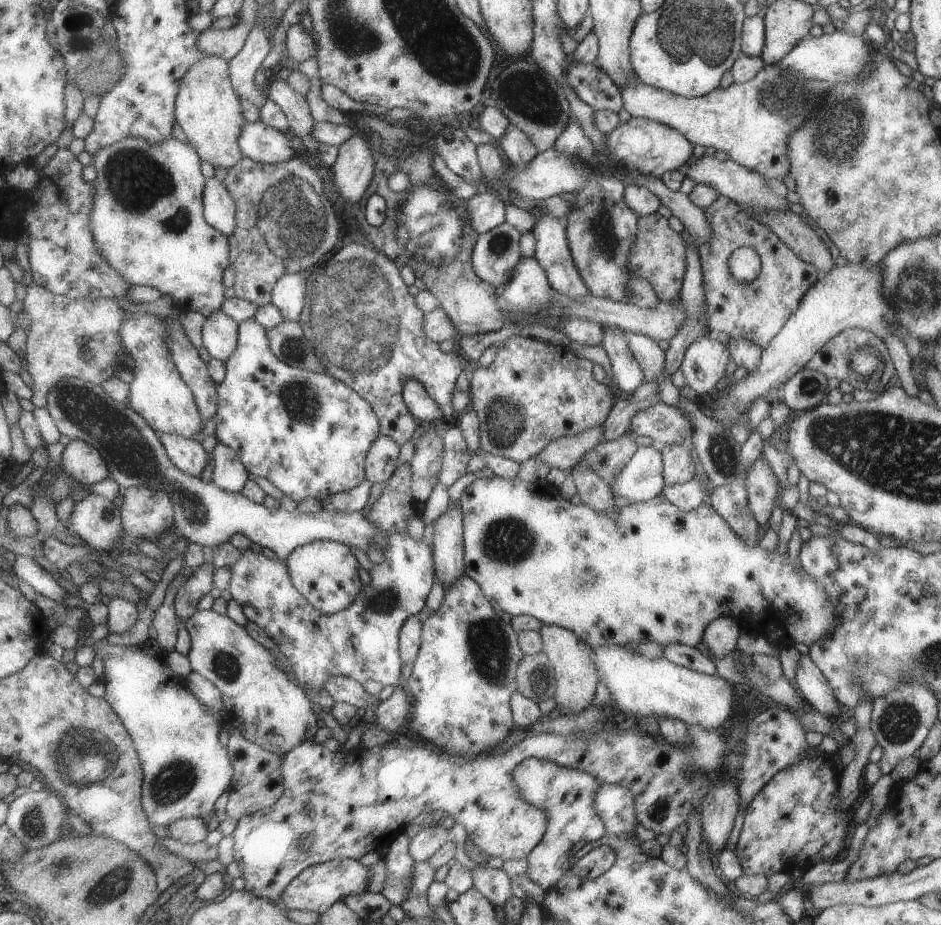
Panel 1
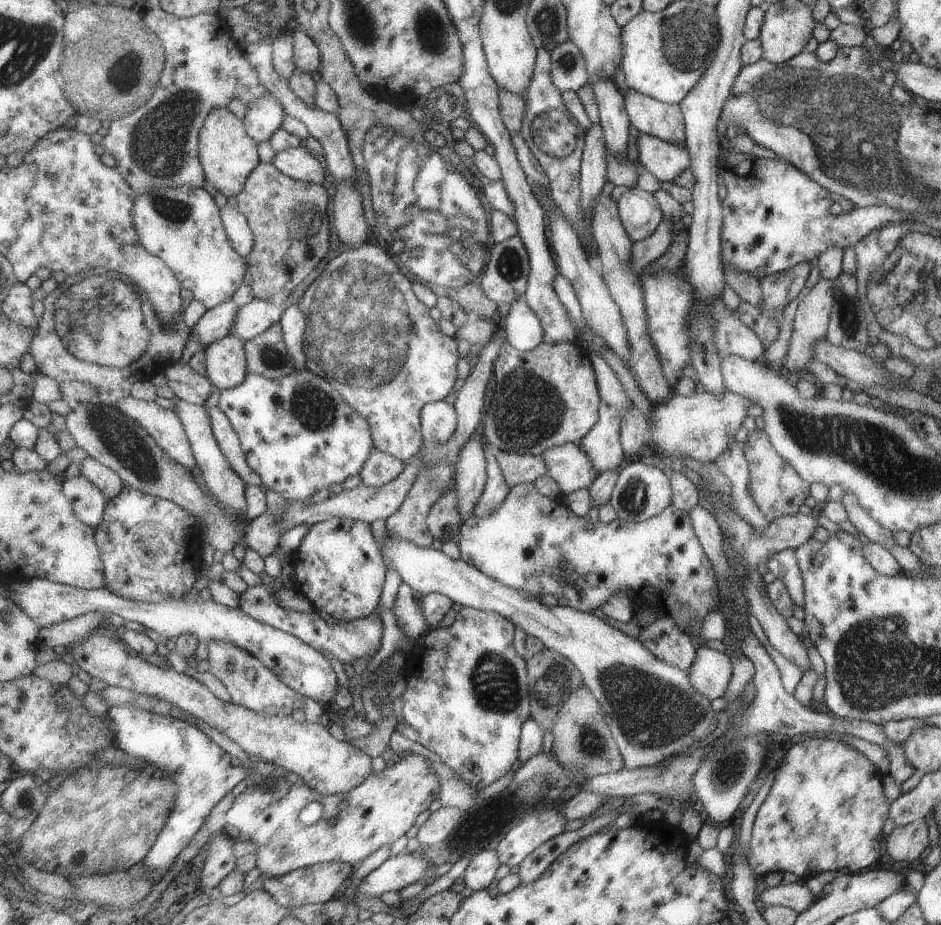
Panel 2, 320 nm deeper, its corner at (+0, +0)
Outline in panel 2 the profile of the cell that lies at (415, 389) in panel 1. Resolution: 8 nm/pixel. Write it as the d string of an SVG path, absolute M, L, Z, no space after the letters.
M435 401L420 410L420 433L425 446L444 445L456 429L456 412L452 404Z

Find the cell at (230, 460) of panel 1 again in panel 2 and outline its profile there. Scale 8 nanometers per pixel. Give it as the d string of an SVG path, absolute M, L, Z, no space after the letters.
M220 405L208 408L215 436L218 438L222 451L226 454L235 472L249 485L260 485L259 475L251 470L239 434L230 418L223 412Z

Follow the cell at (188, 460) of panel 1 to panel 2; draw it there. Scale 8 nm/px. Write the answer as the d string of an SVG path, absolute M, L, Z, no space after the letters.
M133 395L122 398L111 406L135 419L156 438L159 446L162 446L171 458L188 469L197 465L194 447L191 446L186 426L179 413L163 408L157 402L138 399Z

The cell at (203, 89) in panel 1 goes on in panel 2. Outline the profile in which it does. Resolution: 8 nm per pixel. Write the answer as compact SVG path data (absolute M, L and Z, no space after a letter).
M227 107L213 109L200 134L200 157L206 179L214 188L227 196L236 196L246 189L247 179L258 166L255 139L248 133L246 123L235 116Z

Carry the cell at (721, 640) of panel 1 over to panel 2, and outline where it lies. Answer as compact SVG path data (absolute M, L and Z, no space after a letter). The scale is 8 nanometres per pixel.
M699 646L687 672L689 684L707 700L723 696L731 676L731 662L724 653Z

